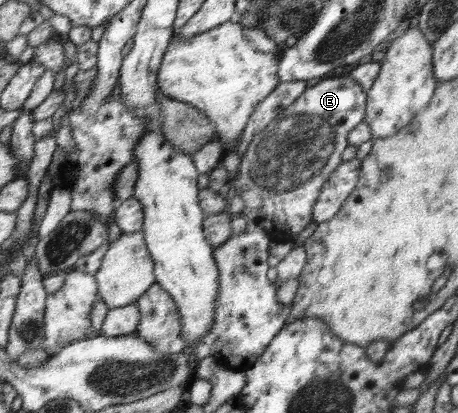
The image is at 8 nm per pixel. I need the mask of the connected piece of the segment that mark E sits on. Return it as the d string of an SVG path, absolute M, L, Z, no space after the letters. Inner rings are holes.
M338 77L324 79L316 85L306 88L306 91L296 101L284 108L260 133L256 134L252 143L248 145L246 155L242 157L241 169L232 179L236 194L244 202L244 215L248 222L268 229L268 215L270 225L274 231L290 231L290 239L295 239L308 227L312 221L312 209L319 200L323 185L336 172L342 161L343 152L348 147L350 134L366 120L366 105L368 93L355 79Z

